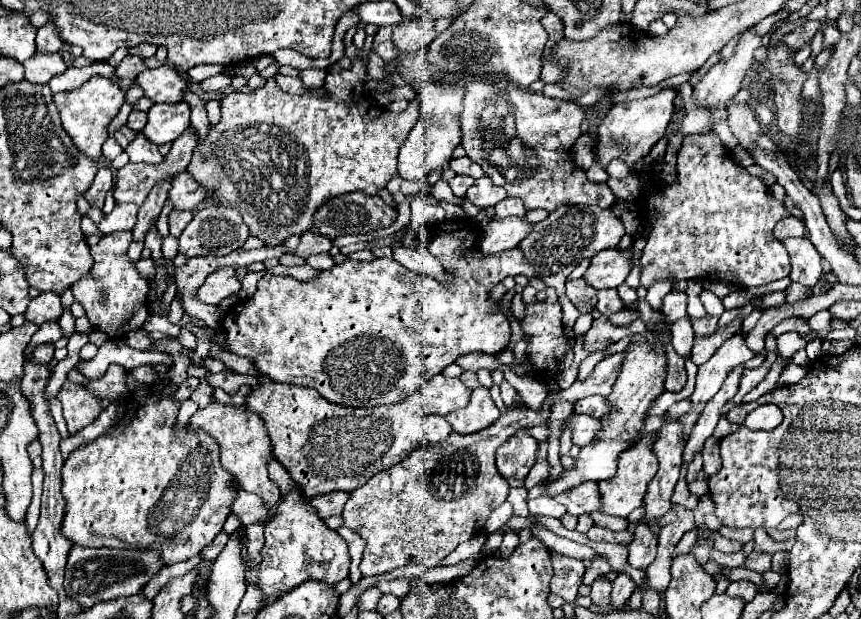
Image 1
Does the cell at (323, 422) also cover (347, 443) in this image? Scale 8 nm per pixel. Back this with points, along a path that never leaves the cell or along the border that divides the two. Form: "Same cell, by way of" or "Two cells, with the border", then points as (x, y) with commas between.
Same cell, by way of (341, 425)

